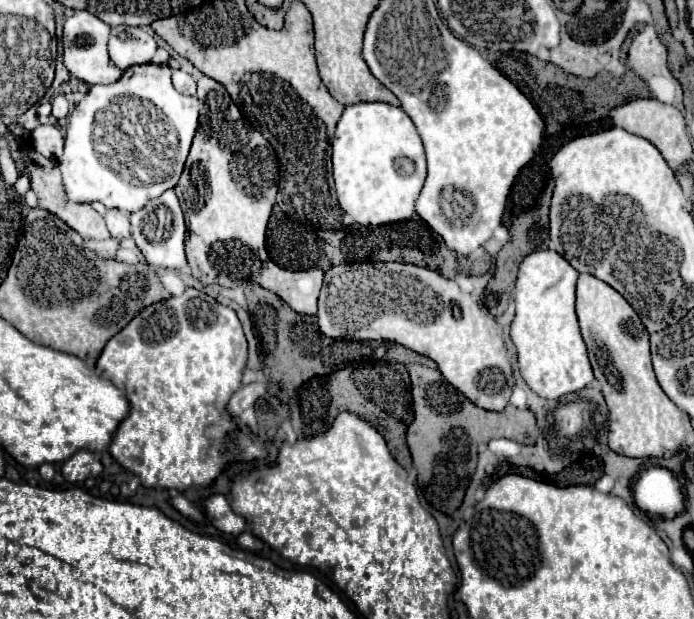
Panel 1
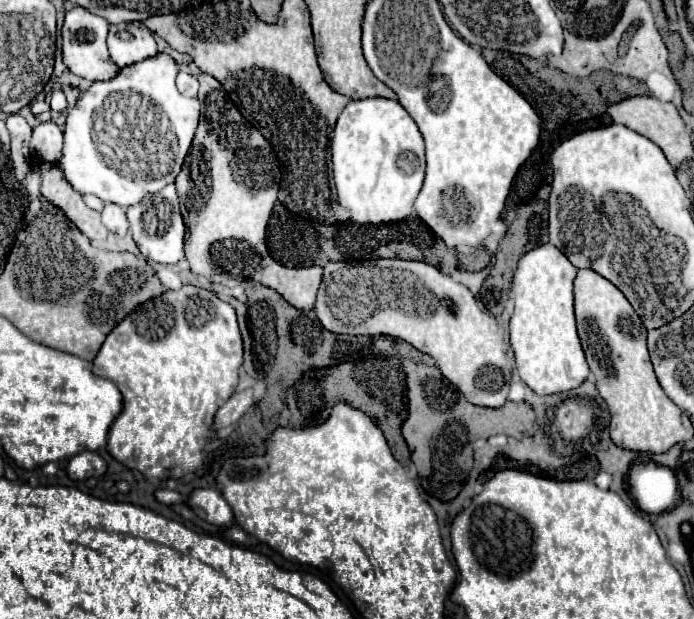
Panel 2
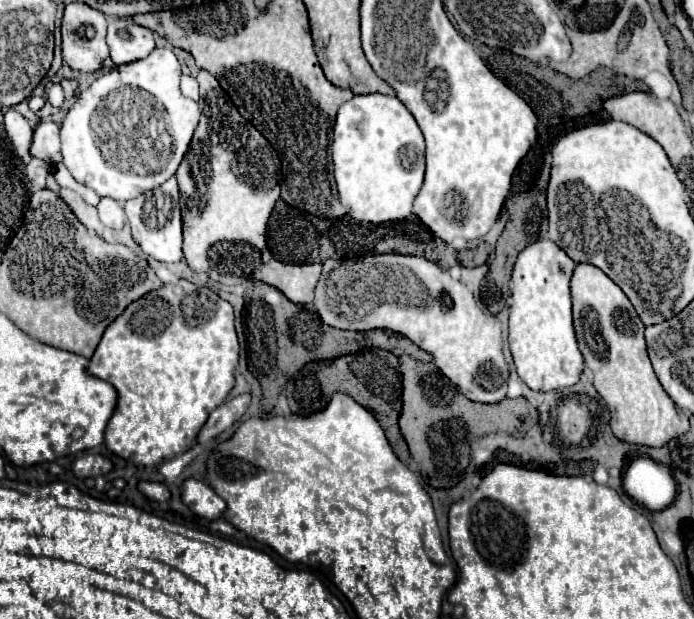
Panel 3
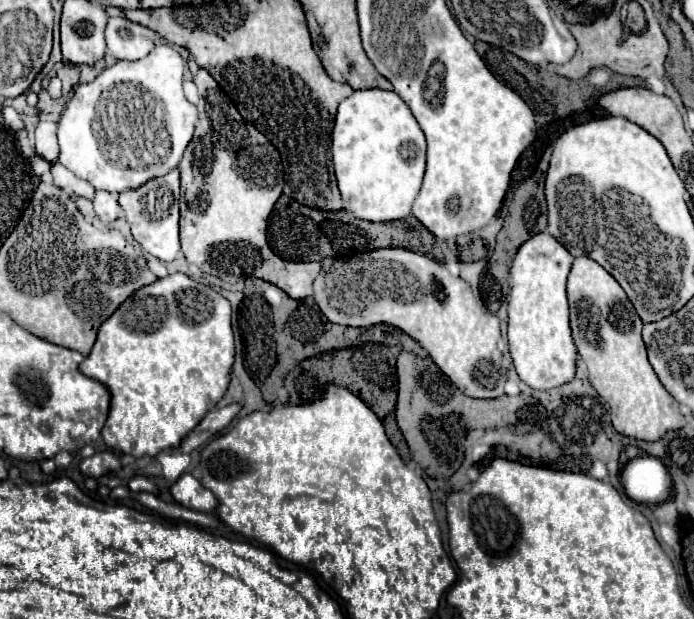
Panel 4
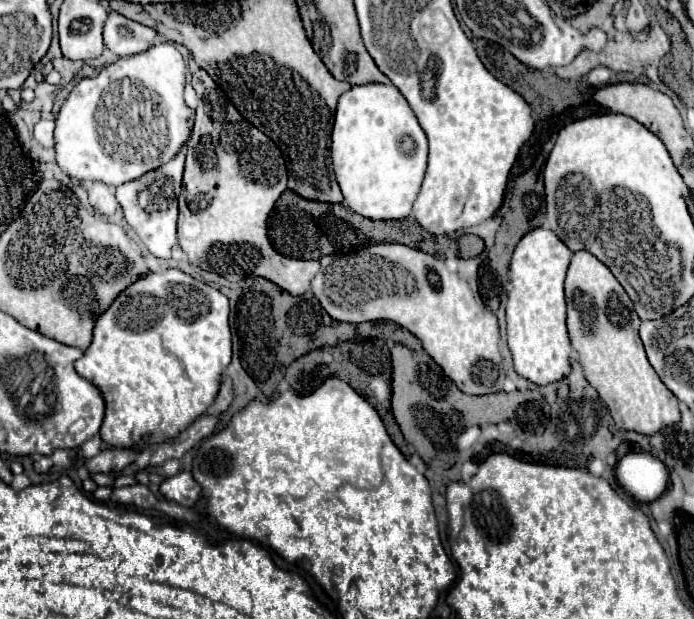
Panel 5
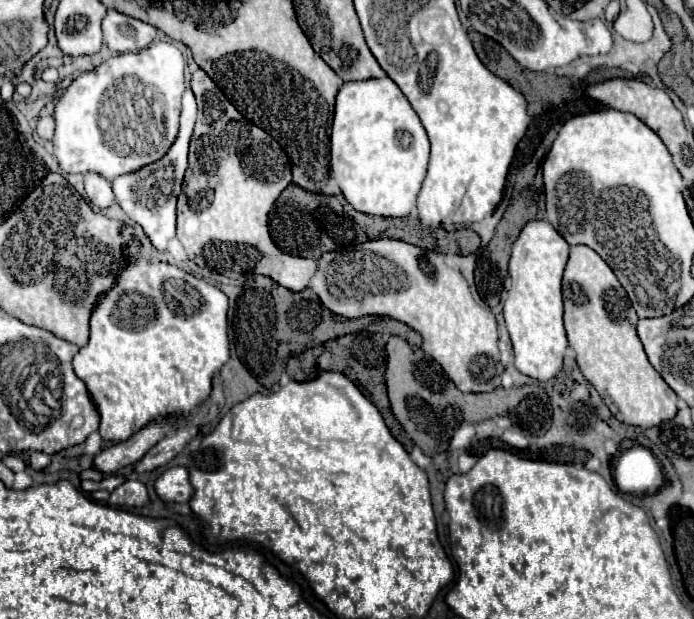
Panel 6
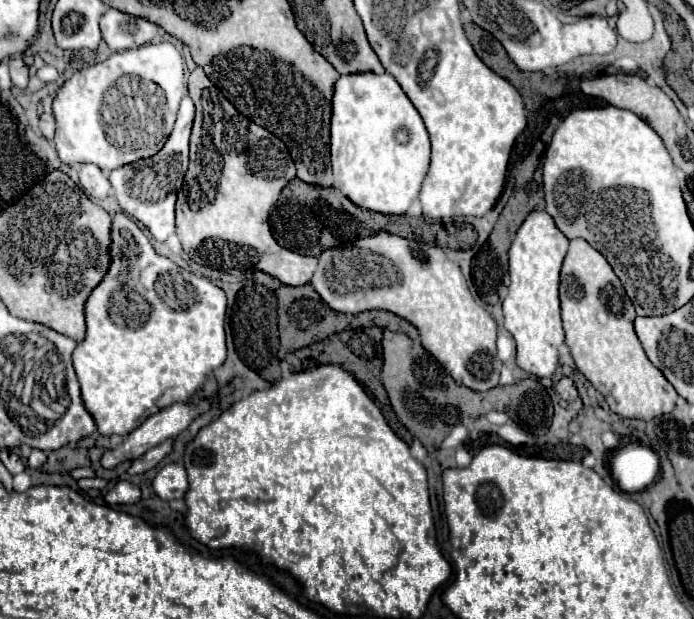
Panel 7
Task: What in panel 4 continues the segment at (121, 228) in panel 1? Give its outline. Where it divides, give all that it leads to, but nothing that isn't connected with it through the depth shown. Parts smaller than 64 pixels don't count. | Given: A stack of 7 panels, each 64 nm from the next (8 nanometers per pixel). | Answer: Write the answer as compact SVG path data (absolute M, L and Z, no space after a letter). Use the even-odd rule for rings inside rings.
M96 190L94 192L94 212L98 214L100 220L104 222L112 222L118 216L122 216L122 208L118 204L118 196L114 192L106 192L106 190Z

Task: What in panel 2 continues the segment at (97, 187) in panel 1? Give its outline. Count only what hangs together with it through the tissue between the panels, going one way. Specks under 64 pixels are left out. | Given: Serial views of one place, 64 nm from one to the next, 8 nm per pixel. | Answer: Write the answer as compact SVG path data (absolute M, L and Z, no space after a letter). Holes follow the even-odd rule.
M158 52L156 56L122 68L106 82L94 82L84 92L66 116L64 150L58 162L76 192L96 194L100 200L114 202L118 206L132 206L144 196L156 194L166 184L174 182L188 154L200 118L200 102L178 92L176 76L178 66L174 58L166 52Z

